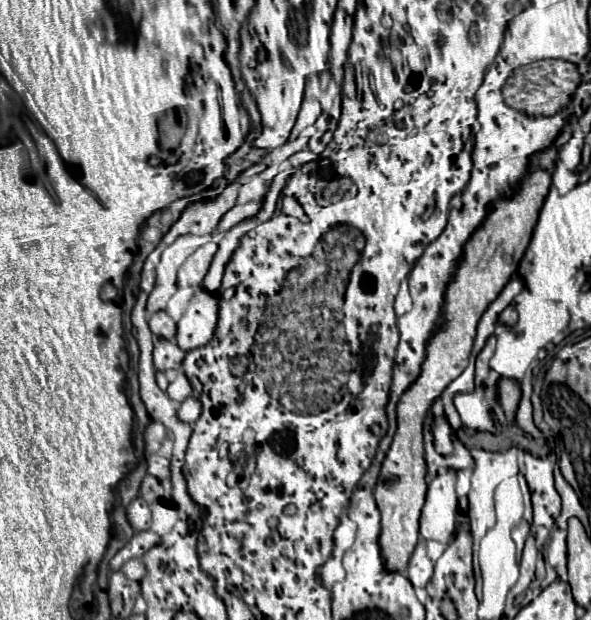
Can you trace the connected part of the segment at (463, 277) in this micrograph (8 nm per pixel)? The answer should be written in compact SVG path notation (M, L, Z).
M568 117L564 129L556 137L556 141L530 155L528 175L520 181L518 191L512 197L500 197L490 205L482 225L470 235L466 241L462 255L458 259L456 271L452 281L446 287L444 305L442 305L442 319L444 323L434 329L426 345L426 357L420 367L418 379L404 391L398 401L396 415L398 415L398 429L392 439L392 445L384 457L382 471L374 489L374 501L380 511L380 555L384 559L384 569L392 573L402 573L408 567L412 551L418 543L418 521L420 511L426 497L426 459L424 459L424 437L422 425L426 413L440 397L440 393L454 381L468 365L472 341L476 337L476 325L488 305L498 297L504 285L512 279L518 269L520 259L530 243L532 229L538 221L544 197L550 189L550 179L556 169L556 159L560 147L572 137L572 123L574 117Z

